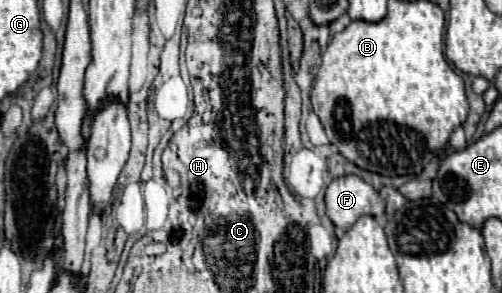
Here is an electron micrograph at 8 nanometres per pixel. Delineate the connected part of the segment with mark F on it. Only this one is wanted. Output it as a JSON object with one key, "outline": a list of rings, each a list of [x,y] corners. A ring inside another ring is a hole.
{"outline":[[[356,175],[338,177],[326,189],[326,215],[342,231],[348,231],[364,215],[380,219],[384,207],[384,199]]]}

